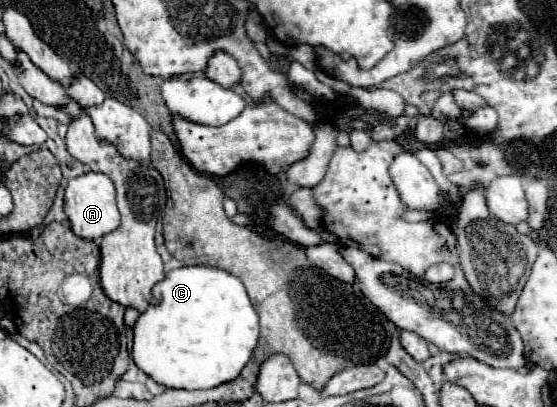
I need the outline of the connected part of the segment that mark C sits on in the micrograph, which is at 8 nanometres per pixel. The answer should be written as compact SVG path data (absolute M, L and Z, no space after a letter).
M208 265L180 267L172 269L160 283L156 283L152 295L158 299L158 305L150 305L138 317L132 347L132 359L146 375L170 389L212 389L234 381L240 375L258 345L260 321L238 277Z

